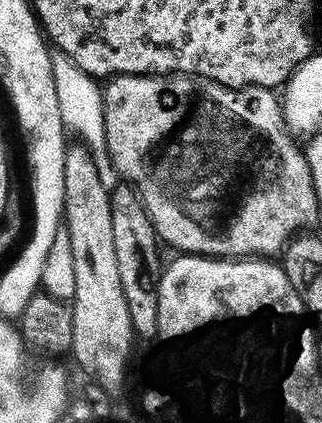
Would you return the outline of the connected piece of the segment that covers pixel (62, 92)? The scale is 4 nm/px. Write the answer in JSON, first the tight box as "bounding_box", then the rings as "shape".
{"bounding_box":[50,51,119,192],"shape":[[[59,51],[50,54],[52,59],[52,75],[55,79],[56,98],[59,99],[60,119],[66,128],[75,131],[91,152],[95,159],[97,174],[101,186],[112,192],[119,184],[119,178],[114,171],[113,161],[109,158],[105,145],[105,106],[104,94],[100,84],[92,77],[86,75],[81,69],[71,63],[69,57]]]}

